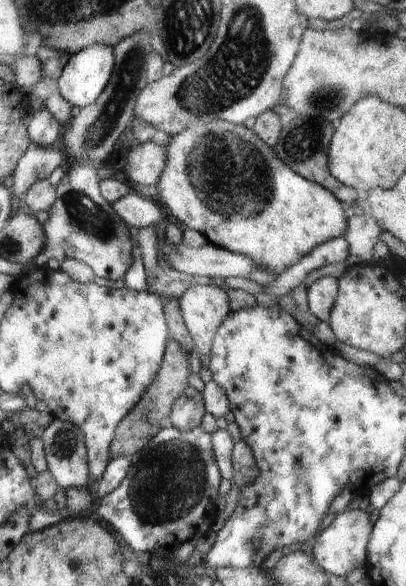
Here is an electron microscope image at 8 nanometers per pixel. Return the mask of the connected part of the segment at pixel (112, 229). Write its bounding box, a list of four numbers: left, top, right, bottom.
[34,161,134,280]

